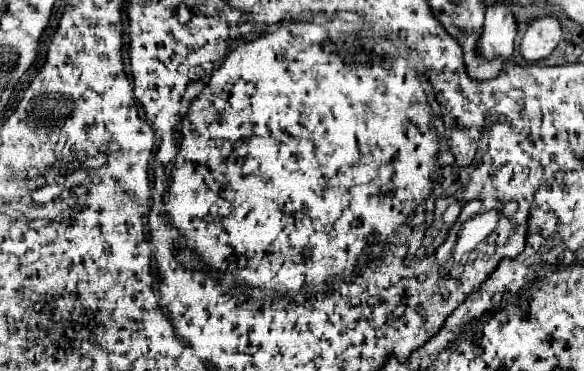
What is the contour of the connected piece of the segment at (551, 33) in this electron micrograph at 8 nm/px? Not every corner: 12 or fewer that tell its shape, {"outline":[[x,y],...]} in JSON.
{"outline":[[557,17],[533,21],[521,41],[525,61],[541,61],[561,39]]}

